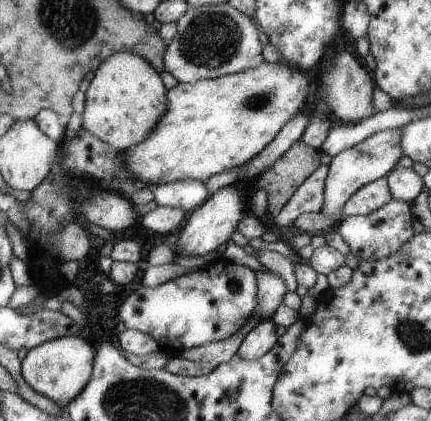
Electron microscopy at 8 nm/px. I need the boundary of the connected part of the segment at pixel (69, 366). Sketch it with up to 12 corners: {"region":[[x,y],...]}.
{"region":[[77,334],[28,351],[37,393],[71,403],[90,383],[94,345]]}

